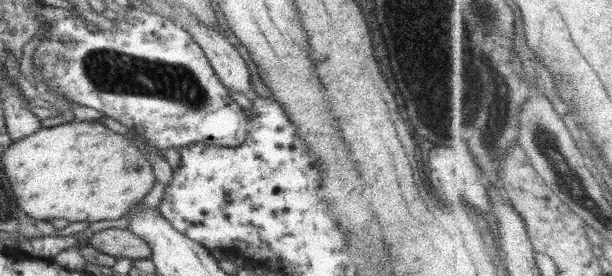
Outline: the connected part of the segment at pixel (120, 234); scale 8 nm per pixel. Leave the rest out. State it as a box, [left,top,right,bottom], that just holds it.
[88,228,150,259]

